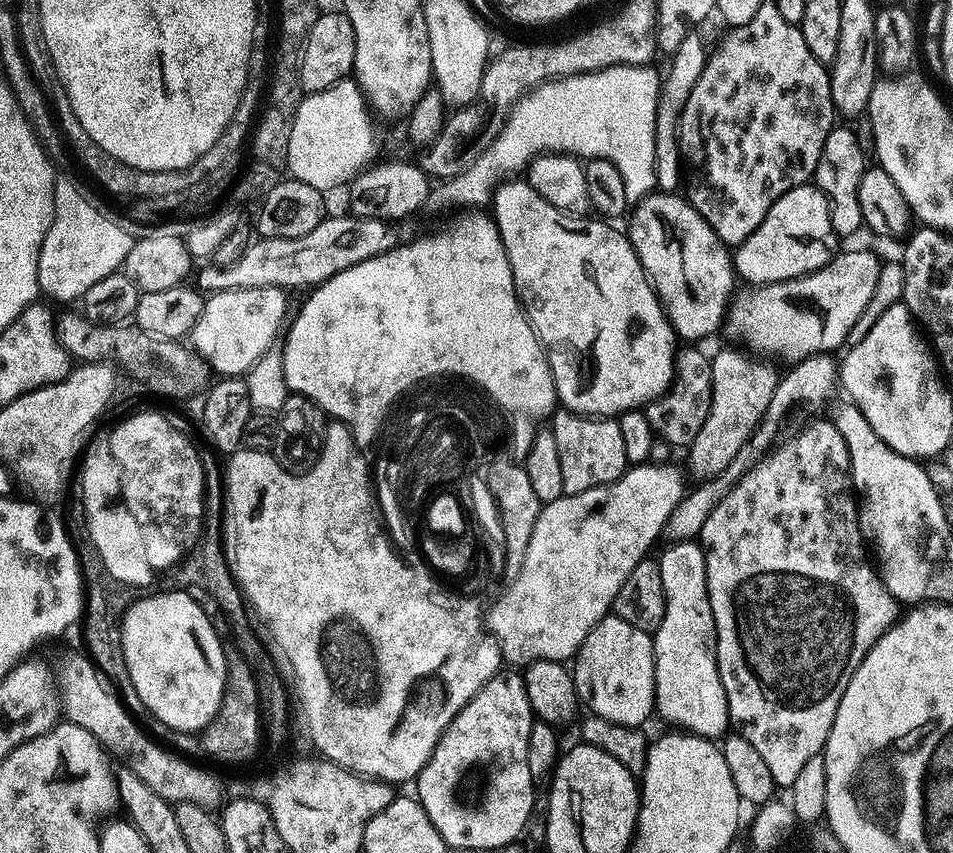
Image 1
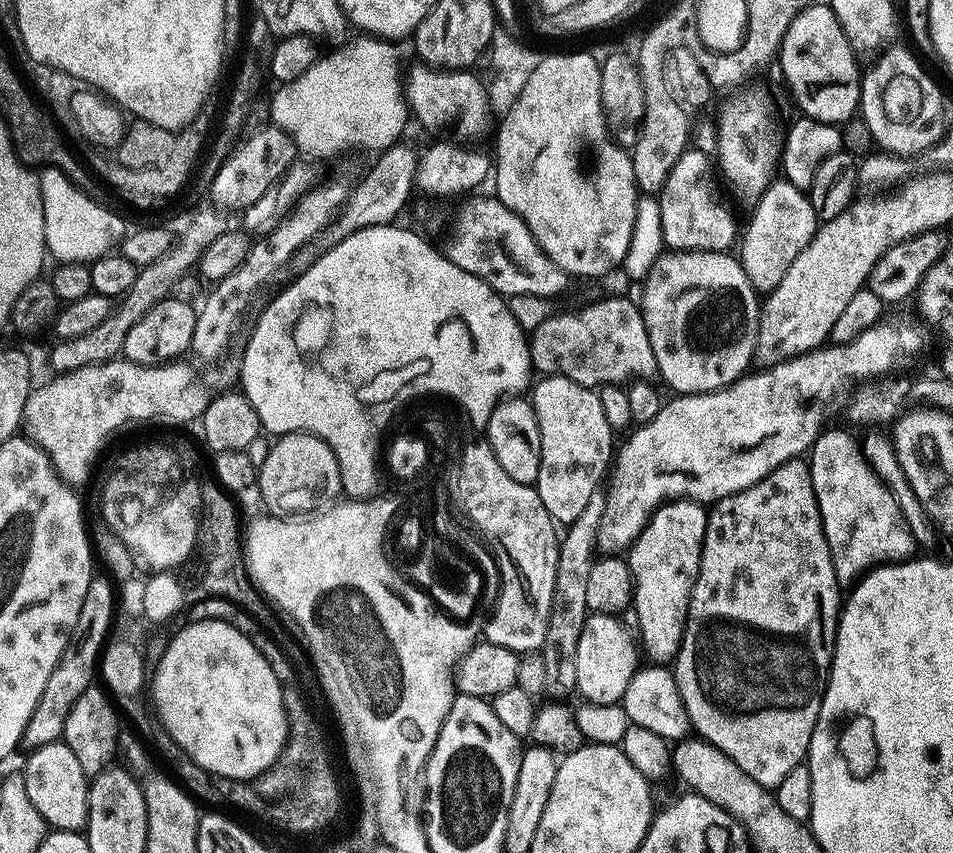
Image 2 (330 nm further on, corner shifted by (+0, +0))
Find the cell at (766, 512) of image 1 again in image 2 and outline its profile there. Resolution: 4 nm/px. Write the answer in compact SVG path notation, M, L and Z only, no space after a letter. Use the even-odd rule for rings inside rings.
M807 459L787 460L772 472L767 472L756 484L735 492L733 496L724 496L711 505L698 578L692 587L688 607L688 625L684 627L684 642L674 661L674 675L693 727L701 731L699 733L709 744L721 748L734 763L742 766L742 770L746 770L746 774L750 774L750 778L754 778L754 782L758 782L763 788L775 790L782 778L786 778L786 774L794 770L794 766L805 763L810 738L814 734L814 726L818 722L820 707L824 701L824 691L828 689L828 676L832 673L832 653L836 650L836 630L842 611L840 592L842 585L837 582L834 574L834 562L824 533L824 523L812 485L812 470ZM700 680L712 692L700 692Z

